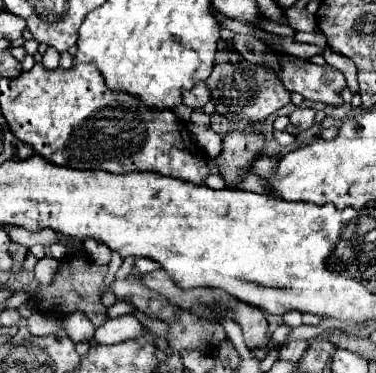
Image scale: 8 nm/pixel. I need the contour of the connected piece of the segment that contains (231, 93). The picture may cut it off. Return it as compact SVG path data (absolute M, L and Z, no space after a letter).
M251 62L215 64L205 84L211 90L211 98L215 100L215 112L233 114L233 116L237 114L237 120L243 120L243 118L251 122L265 120L269 114L277 112L279 108L291 102L291 92L283 88L275 70L265 66L255 66Z

